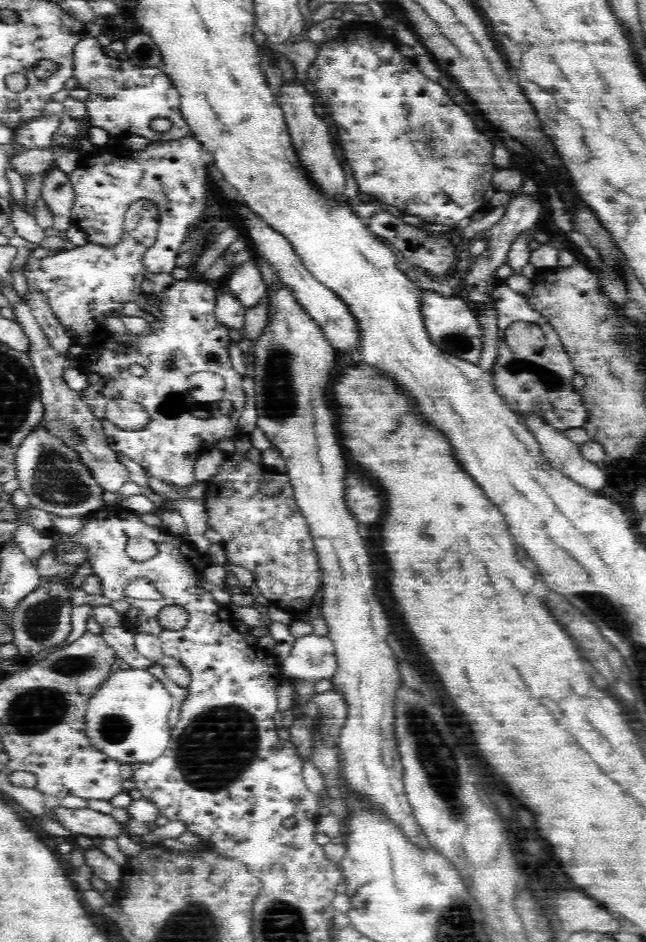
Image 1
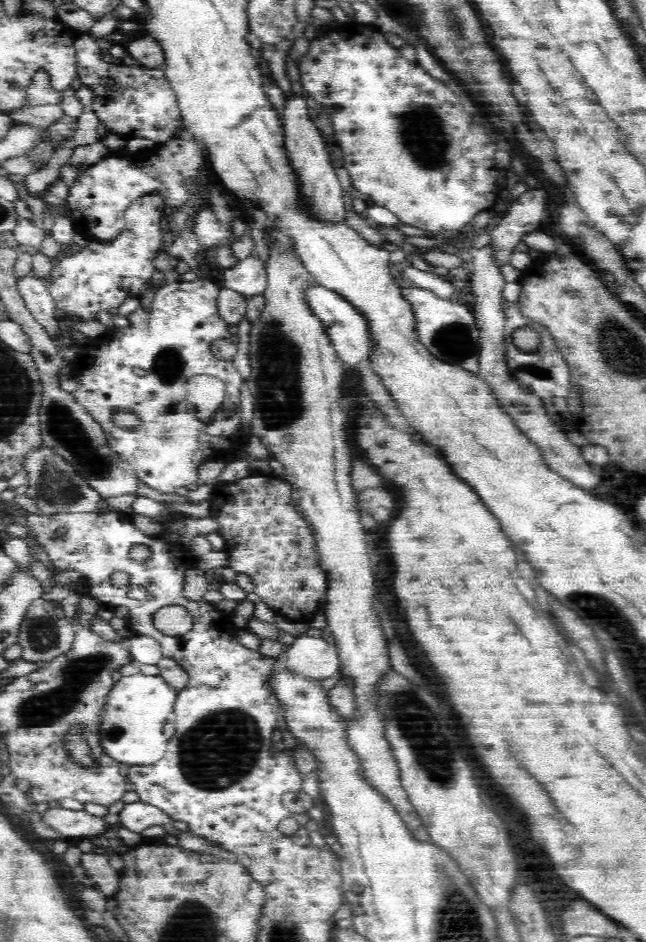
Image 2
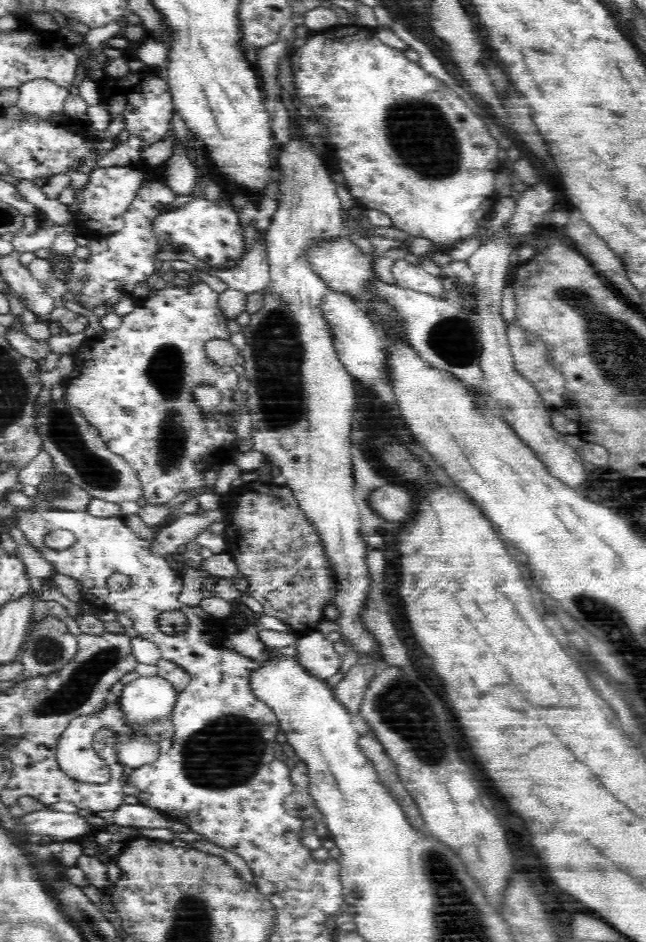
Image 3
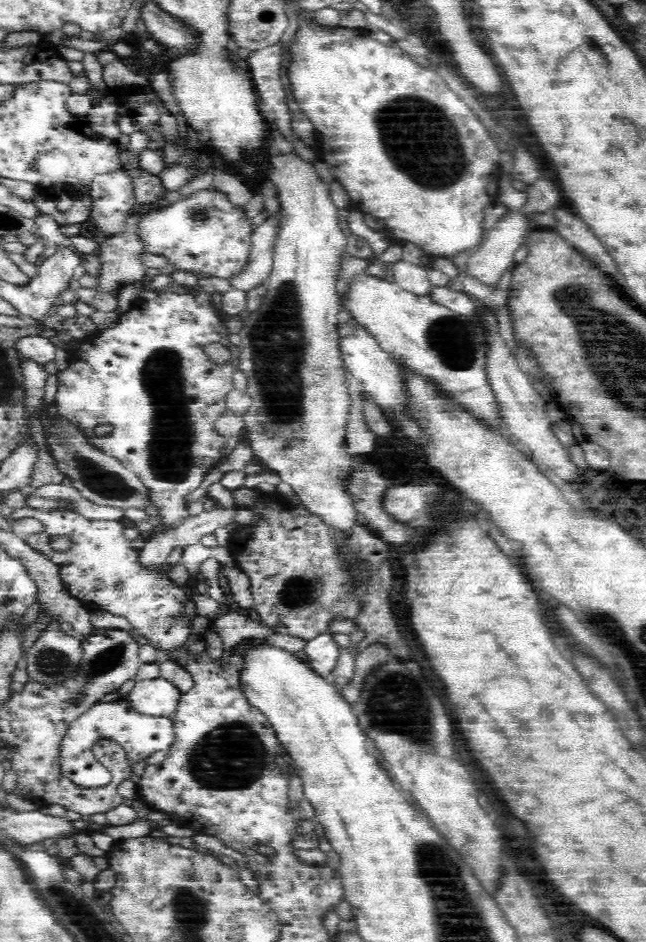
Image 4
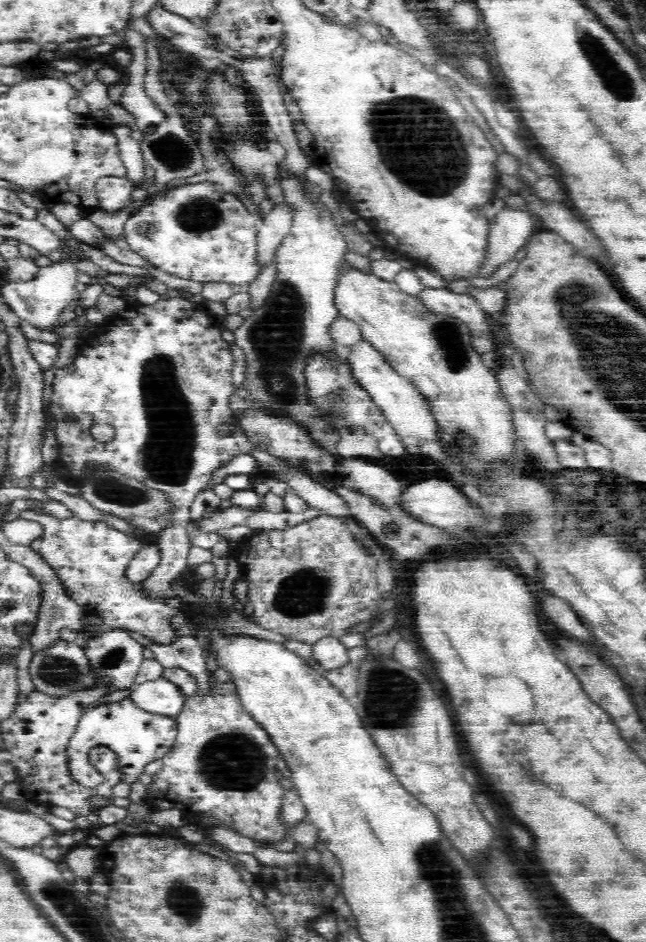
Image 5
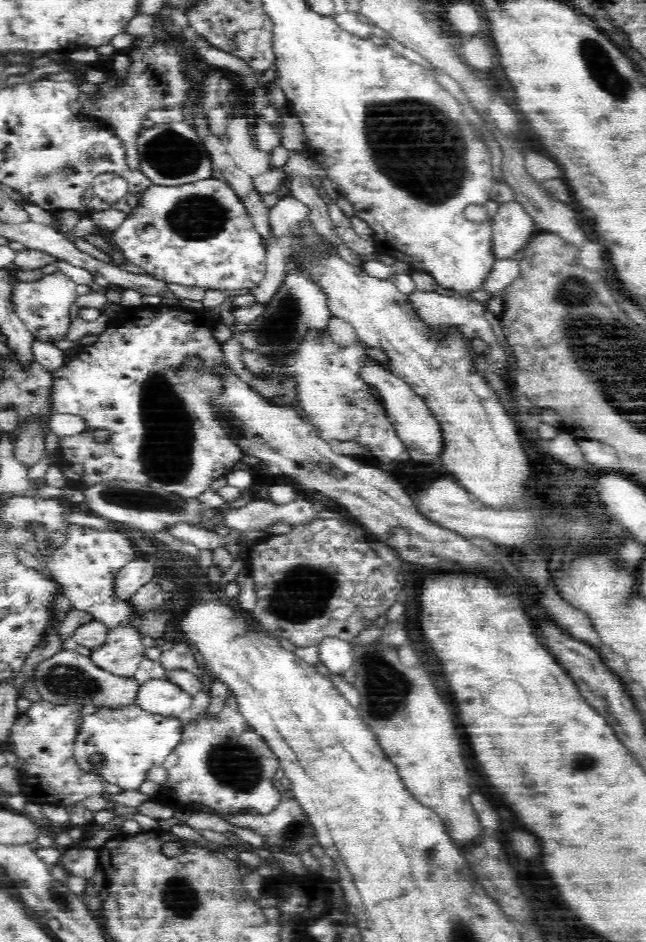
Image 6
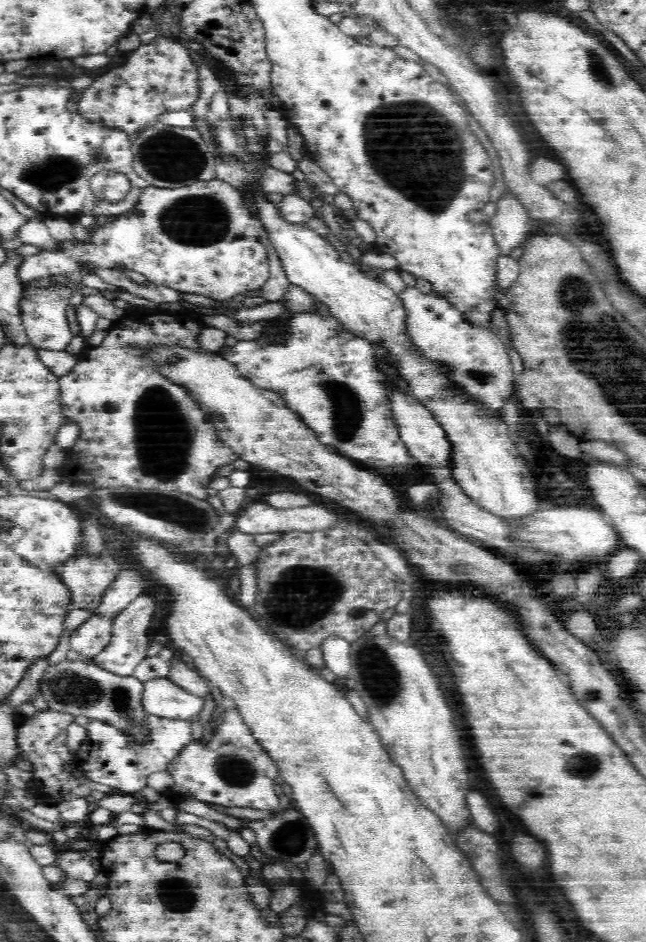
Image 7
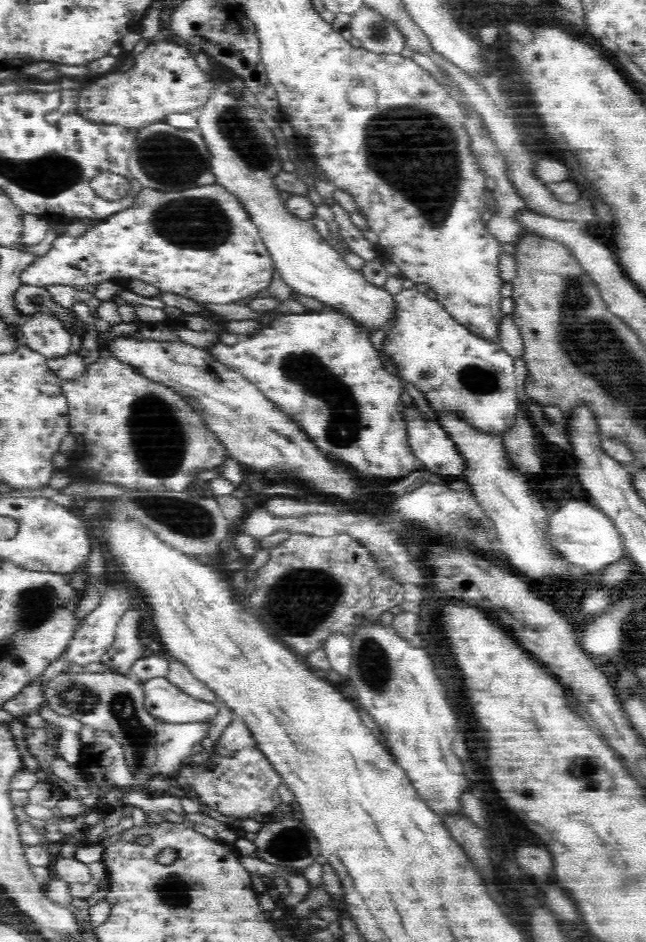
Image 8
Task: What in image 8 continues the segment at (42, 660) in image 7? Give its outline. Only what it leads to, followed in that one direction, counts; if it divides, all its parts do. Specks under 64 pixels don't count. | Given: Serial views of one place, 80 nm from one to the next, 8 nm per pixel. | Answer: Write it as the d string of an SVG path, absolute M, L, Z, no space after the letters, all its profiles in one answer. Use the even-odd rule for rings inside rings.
M44 670L26 682L26 686L12 696L10 700L6 700L2 704L2 708L15 717L20 718L27 711L34 710L45 703L44 695L42 694L42 686L44 686Z

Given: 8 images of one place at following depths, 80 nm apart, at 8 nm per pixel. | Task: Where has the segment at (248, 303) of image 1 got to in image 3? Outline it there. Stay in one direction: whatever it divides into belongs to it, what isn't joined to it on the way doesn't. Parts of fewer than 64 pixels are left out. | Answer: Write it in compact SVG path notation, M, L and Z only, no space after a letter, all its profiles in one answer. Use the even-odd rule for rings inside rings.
M257 240L238 261L234 268L211 268L203 272L218 277L228 285L228 288L246 294L266 290L270 275L264 242Z

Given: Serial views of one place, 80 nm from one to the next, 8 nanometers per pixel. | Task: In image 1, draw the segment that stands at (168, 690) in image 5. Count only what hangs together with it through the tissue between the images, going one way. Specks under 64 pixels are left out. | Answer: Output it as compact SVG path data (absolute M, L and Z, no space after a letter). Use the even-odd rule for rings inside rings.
M146 669L110 671L108 678L88 689L83 701L83 730L88 742L121 763L146 763L158 758L171 739L168 714L174 698Z

